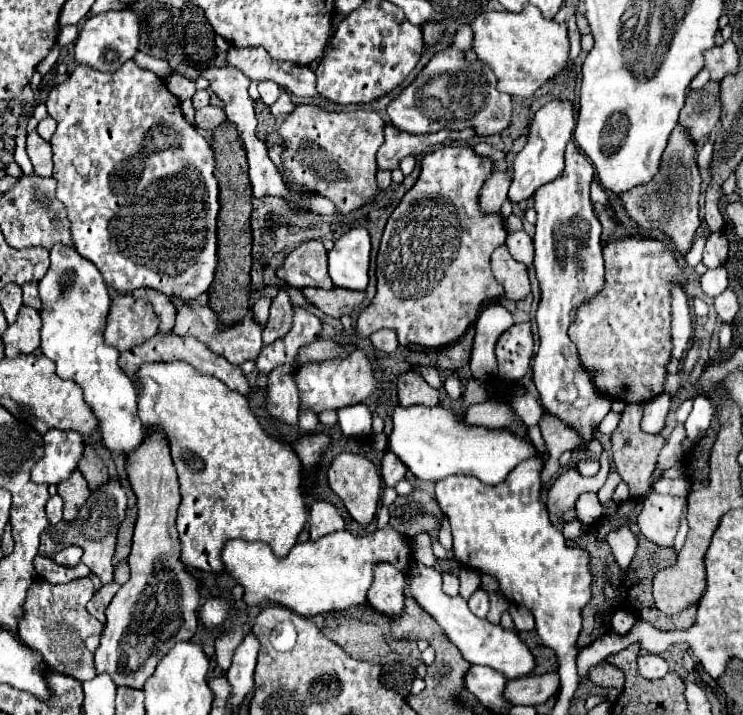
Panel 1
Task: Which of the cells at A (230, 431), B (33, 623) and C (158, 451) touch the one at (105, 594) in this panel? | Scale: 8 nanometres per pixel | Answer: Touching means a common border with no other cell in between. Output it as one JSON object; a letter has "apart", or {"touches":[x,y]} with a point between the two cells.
{"A":"apart","B":{"touches":[89,612]},"C":{"touches":[109,604]}}

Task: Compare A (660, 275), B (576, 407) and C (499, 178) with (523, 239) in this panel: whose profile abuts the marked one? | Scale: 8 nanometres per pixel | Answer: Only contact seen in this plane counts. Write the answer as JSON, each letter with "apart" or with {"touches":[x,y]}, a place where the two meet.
{"A":"apart","B":{"touches":[534,253]},"C":"apart"}

